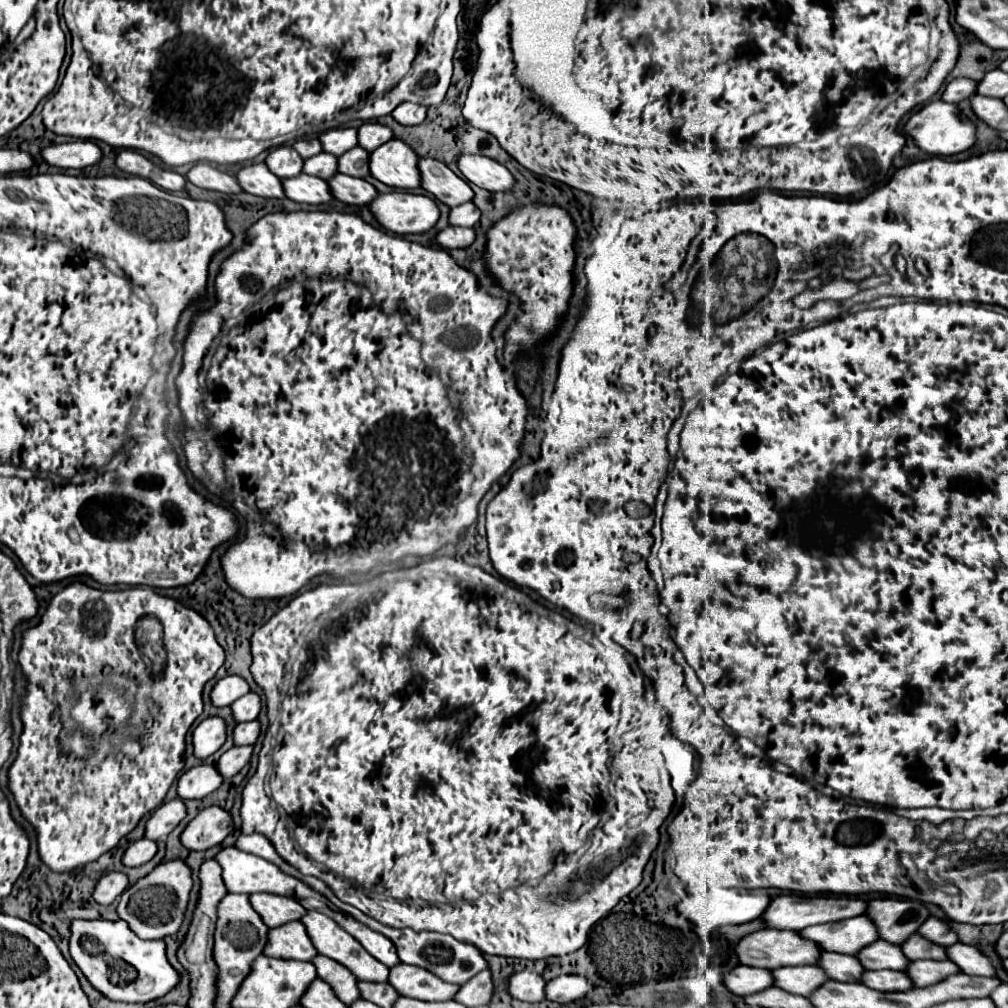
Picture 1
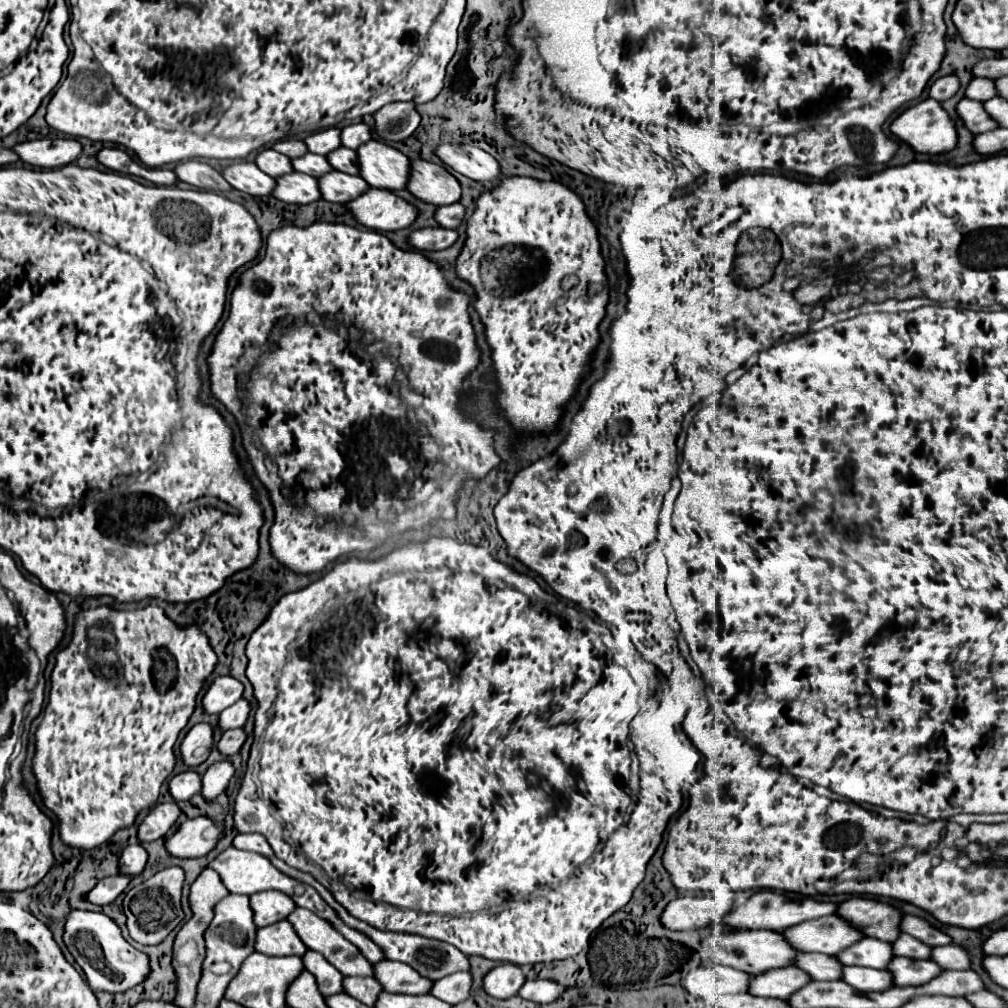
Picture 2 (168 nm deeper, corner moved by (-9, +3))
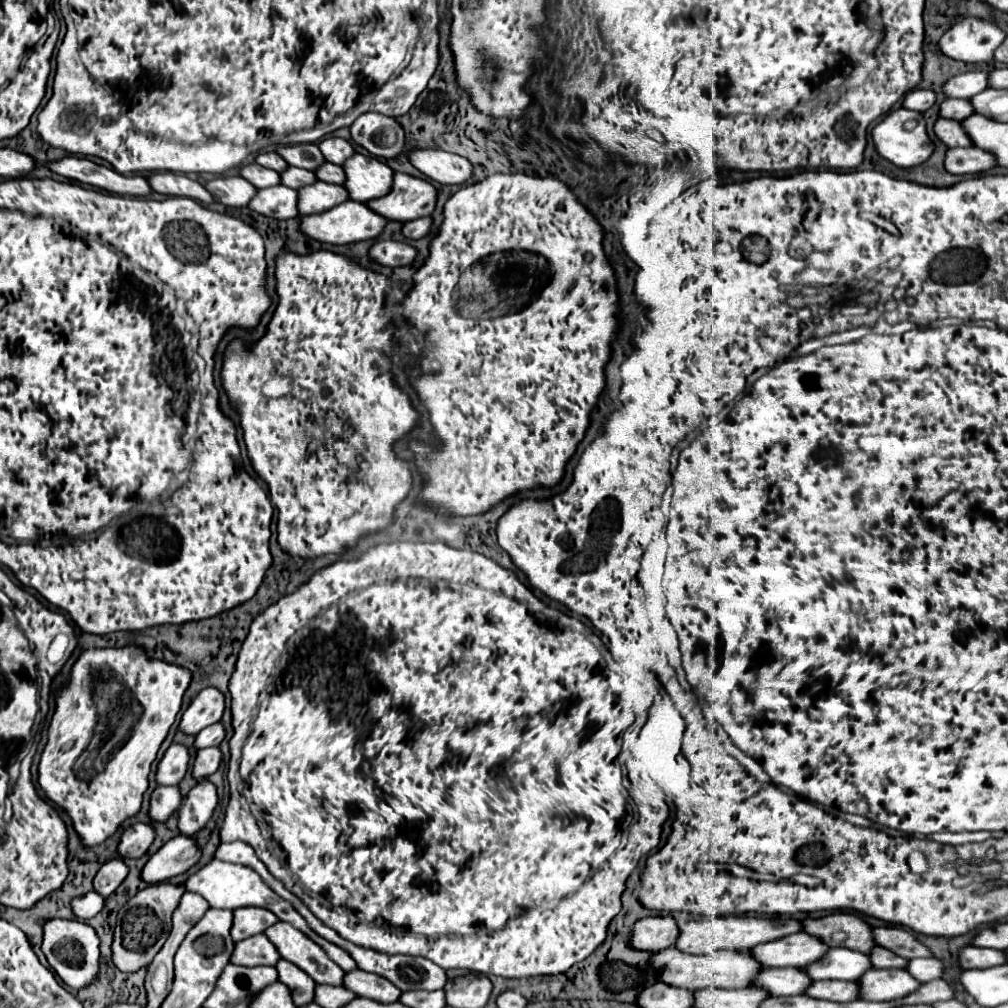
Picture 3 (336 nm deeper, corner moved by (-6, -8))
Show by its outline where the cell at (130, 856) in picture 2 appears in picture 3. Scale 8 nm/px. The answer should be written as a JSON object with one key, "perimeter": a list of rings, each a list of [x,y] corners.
{"perimeter":[[[111,859],[111,861],[107,861],[107,863],[97,871],[97,875],[95,875],[95,881],[93,881],[95,891],[99,891],[103,897],[113,895],[113,893],[117,891],[117,887],[125,881],[127,873],[129,873],[129,867],[125,865],[125,861],[121,861],[121,859]]]}

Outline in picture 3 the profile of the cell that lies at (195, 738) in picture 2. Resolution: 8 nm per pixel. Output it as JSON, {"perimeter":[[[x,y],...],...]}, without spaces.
{"perimeter":[[[171,745],[157,767],[157,783],[159,785],[179,785],[189,769],[189,747]]]}

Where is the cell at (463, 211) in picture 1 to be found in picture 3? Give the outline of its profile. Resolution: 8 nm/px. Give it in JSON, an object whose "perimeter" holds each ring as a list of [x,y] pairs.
{"perimeter":[[[421,217],[421,219],[415,219],[415,221],[407,221],[403,225],[403,235],[409,237],[409,239],[421,239],[421,237],[431,233],[431,227],[433,227],[433,219]]]}

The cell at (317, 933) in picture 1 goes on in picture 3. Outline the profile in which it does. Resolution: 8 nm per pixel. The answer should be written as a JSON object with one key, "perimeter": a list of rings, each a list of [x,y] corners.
{"perimeter":[[[279,921],[265,931],[271,943],[277,947],[283,959],[295,963],[303,971],[307,971],[317,983],[327,985],[343,985],[345,971],[329,959],[329,955],[307,935],[295,929],[291,923]]]}

